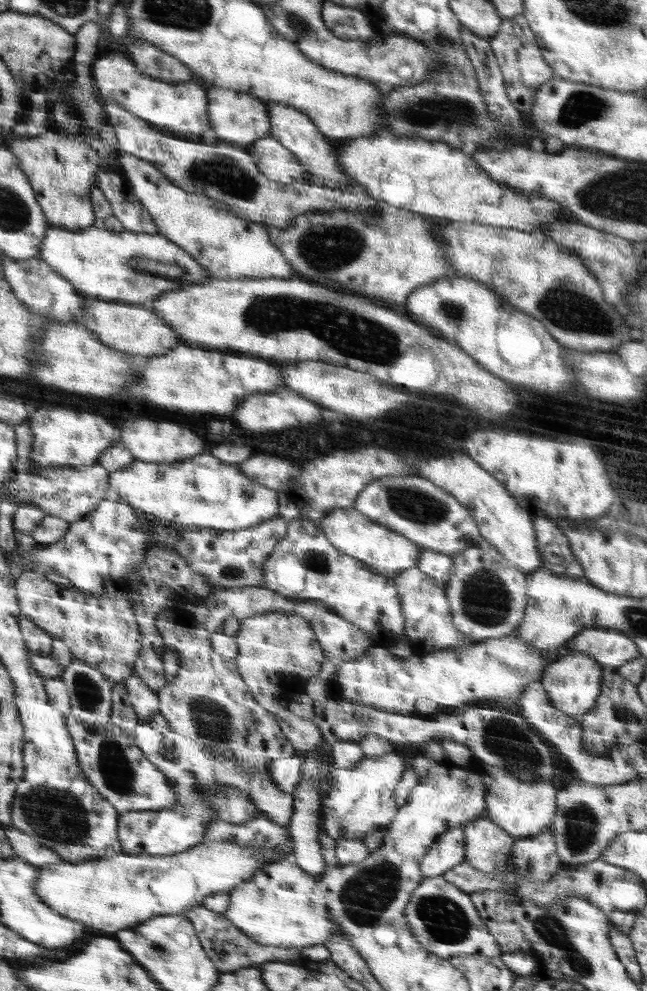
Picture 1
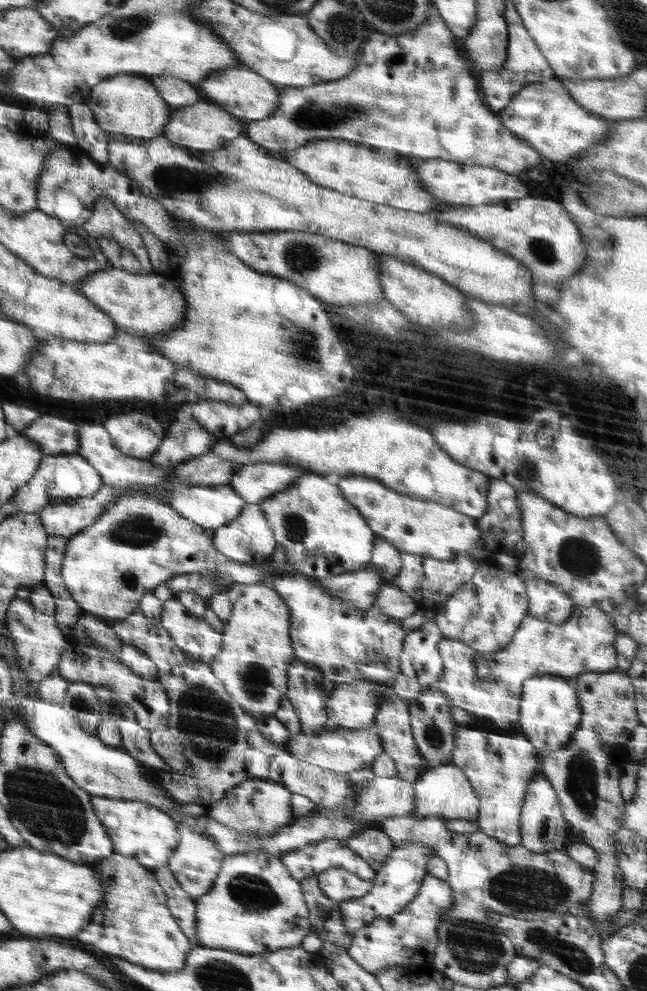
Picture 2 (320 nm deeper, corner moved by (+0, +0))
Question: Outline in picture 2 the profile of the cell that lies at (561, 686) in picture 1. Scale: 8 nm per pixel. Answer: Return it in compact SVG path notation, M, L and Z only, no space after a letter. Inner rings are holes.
M542 676L528 680L523 686L519 723L525 738L534 746L537 758L546 758L548 753L560 750L575 733L582 718L580 701L573 680L562 677Z

